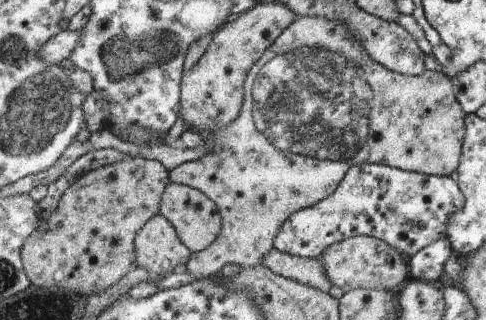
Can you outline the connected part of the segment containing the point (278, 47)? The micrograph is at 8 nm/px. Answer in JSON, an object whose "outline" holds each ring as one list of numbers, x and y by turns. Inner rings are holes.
{"outline":[[298,17,282,36,274,43,272,47,265,53,265,59,260,59,249,70,246,82,244,82,244,101,242,102,241,115,232,121,230,125,214,131,207,137,206,141,211,145,211,151,204,155,201,159,194,162,187,162,180,165,177,169,170,171,171,182,176,184,186,184,197,188,204,192,210,199,218,205,218,209,222,215,222,231,218,238,208,249,200,252,192,252,190,262,186,266,186,271,192,273,197,280,205,278,213,278,219,275,220,269,224,265,230,263,240,266,241,269,248,269,248,267,258,267,258,265,265,265,272,269,278,275,284,275,288,279,316,287,324,293,330,291,332,287,331,282,326,276,326,269,324,263,319,258,309,259,302,258,288,253,282,253,275,247,275,240,278,233,282,231,284,223,298,211,307,209,321,202,334,191,338,190,342,181,349,175,352,167,370,164,385,164,392,168,405,170,406,172,417,172,425,175,436,176,455,176,458,167,462,160,462,145,466,138,466,113,462,109,460,101,458,101,457,92,455,91,453,81,442,72,427,70,421,75,408,76,392,71,388,67,384,67,382,63,371,59,370,55,364,51,362,43,356,41,350,33,350,29,340,23,340,21,330,21,326,17]]}

